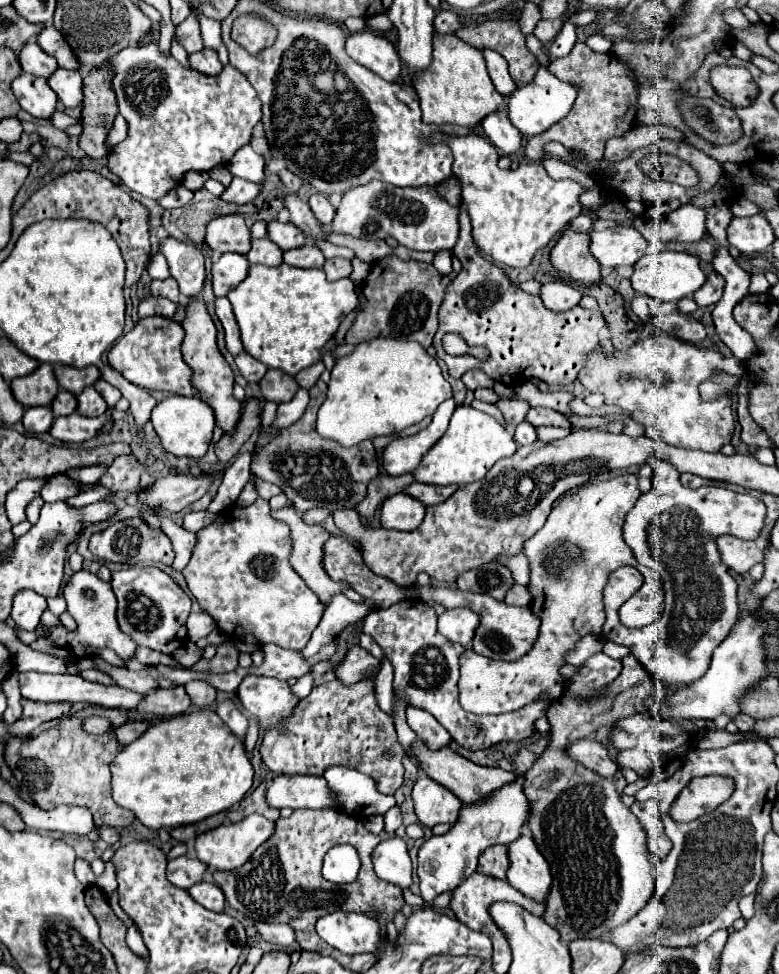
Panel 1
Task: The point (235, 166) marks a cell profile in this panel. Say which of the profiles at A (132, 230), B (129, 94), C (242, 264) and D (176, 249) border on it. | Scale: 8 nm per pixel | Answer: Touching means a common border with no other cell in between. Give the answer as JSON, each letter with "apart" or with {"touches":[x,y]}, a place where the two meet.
{"A":"apart","B":{"touches":[235,152]},"C":"apart","D":"apart"}

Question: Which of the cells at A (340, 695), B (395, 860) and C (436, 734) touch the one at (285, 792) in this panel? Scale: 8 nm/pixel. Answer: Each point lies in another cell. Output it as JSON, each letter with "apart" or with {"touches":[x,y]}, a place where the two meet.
{"A":{"touches":[297,774]},"B":"apart","C":"apart"}

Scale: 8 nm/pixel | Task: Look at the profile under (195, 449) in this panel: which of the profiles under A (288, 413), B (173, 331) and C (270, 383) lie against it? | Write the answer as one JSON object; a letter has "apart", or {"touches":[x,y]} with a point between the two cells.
{"A":"apart","B":{"touches":[182,395]},"C":"apart"}

